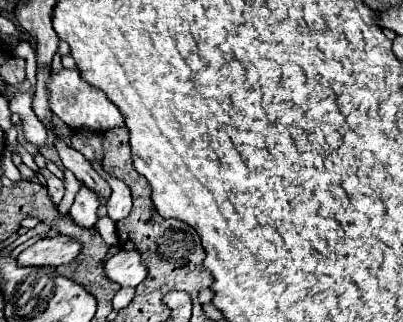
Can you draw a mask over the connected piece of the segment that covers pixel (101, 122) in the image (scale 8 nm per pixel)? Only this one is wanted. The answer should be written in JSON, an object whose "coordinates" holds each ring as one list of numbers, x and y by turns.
{"coordinates":[[62,68,58,73,51,71,47,86,49,86,49,104,51,104,53,114,59,116,71,130,107,132,115,126,125,126,121,110,113,102,109,102,109,98,101,90,83,82,77,68]]}

